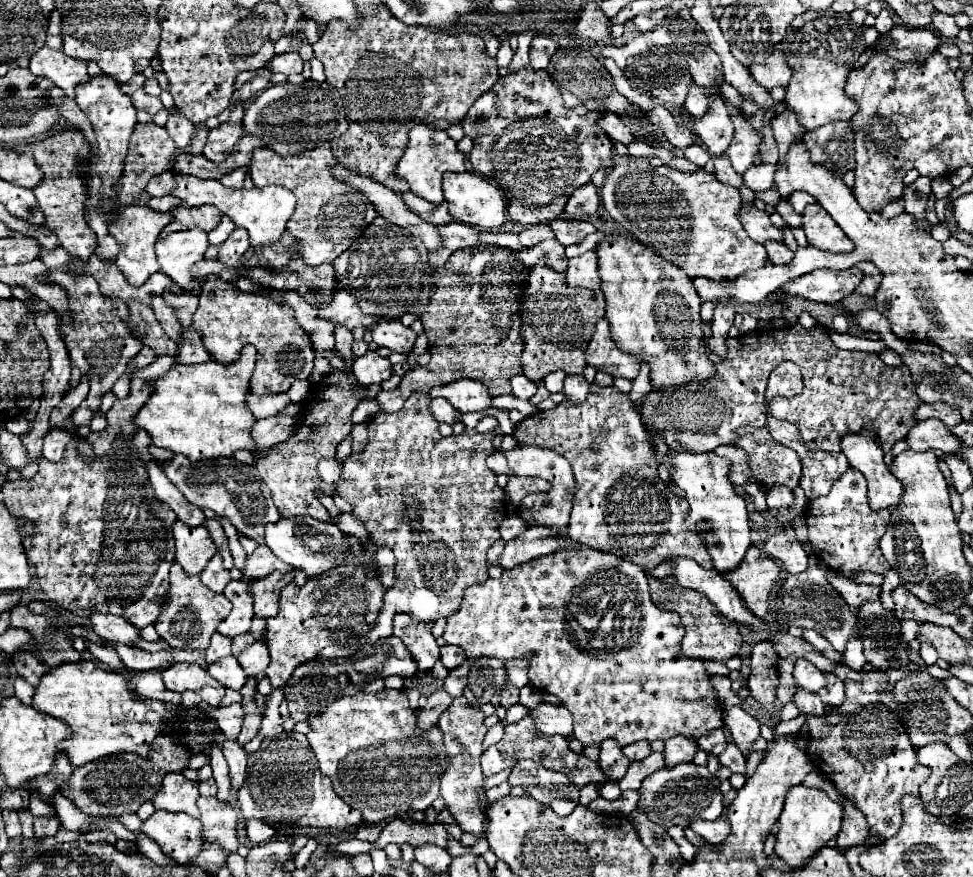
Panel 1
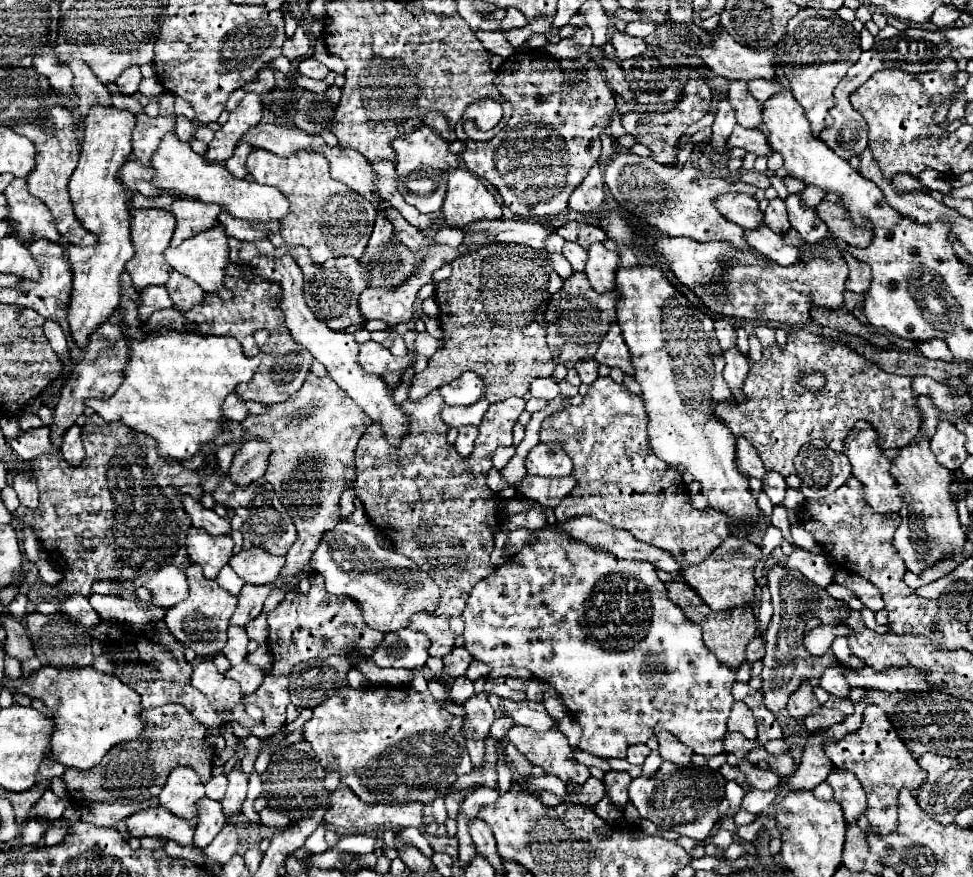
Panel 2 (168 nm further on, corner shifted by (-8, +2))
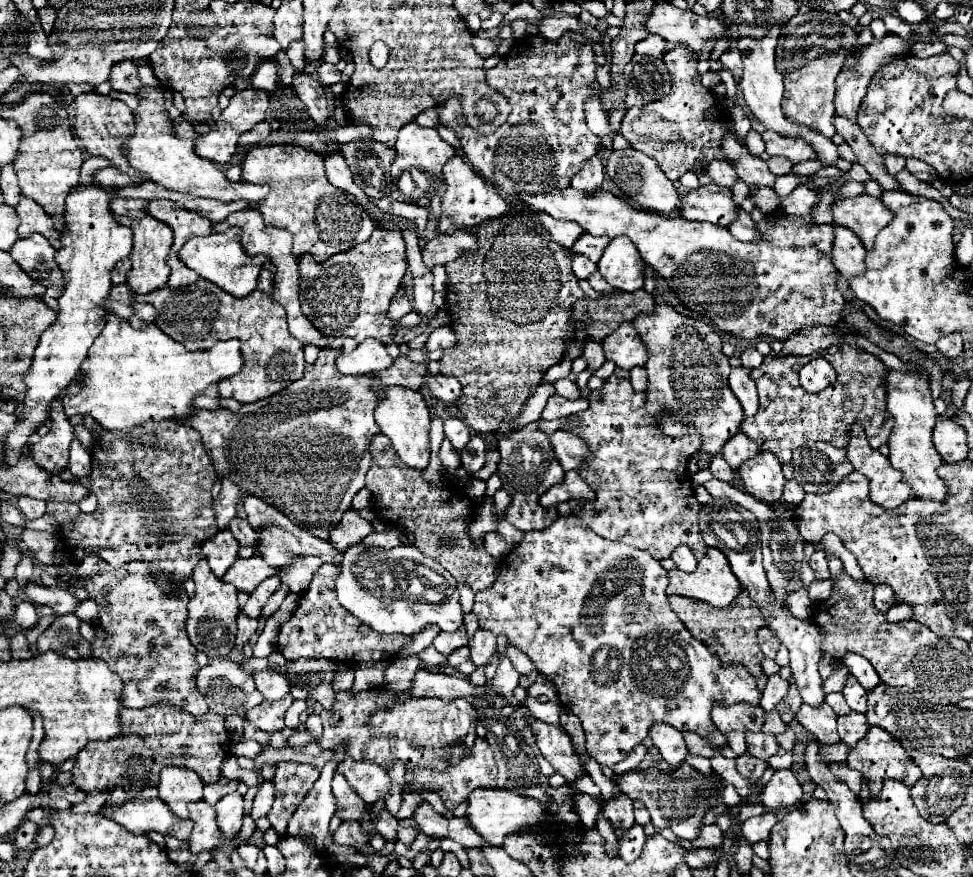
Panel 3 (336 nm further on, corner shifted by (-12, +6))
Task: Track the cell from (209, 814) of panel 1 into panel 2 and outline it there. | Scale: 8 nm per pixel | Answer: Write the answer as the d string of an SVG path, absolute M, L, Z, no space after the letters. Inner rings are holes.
M199 799L197 801L197 829L195 829L195 847L207 847L217 833L223 829L225 825L225 815L221 811L221 803L213 801L213 799Z

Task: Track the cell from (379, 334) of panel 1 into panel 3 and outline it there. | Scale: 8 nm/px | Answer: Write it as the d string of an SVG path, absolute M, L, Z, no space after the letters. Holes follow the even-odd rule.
M443 325L443 327L437 327L429 339L427 339L427 345L425 349L427 351L435 351L435 349L449 349L451 345L455 345L455 333L449 325Z

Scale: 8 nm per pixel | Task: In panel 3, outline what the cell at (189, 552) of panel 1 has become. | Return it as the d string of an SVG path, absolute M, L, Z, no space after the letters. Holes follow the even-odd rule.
M223 529L223 531L217 531L211 539L205 541L201 545L201 551L207 557L209 567L215 573L215 577L223 577L223 573L237 559L239 541L235 541L235 537L231 535L229 529Z

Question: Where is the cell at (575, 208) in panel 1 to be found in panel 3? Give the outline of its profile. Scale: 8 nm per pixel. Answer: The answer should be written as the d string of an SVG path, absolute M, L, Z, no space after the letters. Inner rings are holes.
M595 155L591 157L591 161L587 161L587 165L583 165L583 169L573 177L571 187L581 191L581 193L595 193L601 189L605 179L605 171L603 171L603 163L601 159Z

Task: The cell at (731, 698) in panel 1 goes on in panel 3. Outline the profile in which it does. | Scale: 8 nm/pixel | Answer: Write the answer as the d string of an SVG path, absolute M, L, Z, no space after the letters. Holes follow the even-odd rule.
M773 709L773 711L765 711L765 721L763 721L761 731L765 731L765 733L783 733L785 729L787 729L787 725L785 725L783 719L779 717L777 709Z

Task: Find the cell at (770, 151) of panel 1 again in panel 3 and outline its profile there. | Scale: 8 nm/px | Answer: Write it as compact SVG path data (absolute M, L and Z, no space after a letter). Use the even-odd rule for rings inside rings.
M771 157L769 161L767 161L767 165L769 165L769 169L771 169L771 173L775 173L775 175L787 175L787 173L791 173L791 161L787 161L785 157Z

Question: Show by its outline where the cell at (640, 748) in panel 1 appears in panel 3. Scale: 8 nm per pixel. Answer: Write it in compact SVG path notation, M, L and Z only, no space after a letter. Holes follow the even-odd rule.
M637 745L629 755L627 755L627 759L625 761L621 761L619 765L615 765L613 767L613 773L615 775L623 775L623 773L627 773L627 771L631 771L631 769L635 769L641 761L643 761L643 757L647 755L647 747L645 745Z

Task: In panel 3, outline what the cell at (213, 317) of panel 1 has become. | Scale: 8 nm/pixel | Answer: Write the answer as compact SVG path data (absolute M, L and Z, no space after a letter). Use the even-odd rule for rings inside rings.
M263 269L257 279L257 289L243 299L237 299L213 283L199 279L187 289L163 287L159 291L139 295L137 301L151 303L159 313L155 325L191 351L209 349L211 341L239 339L245 367L235 377L219 381L219 397L231 397L239 403L253 403L267 399L269 395L275 395L293 381L301 379L305 367L303 345L299 345L299 341L295 341L295 337L287 331L285 309L271 297L271 293L273 279L269 269Z

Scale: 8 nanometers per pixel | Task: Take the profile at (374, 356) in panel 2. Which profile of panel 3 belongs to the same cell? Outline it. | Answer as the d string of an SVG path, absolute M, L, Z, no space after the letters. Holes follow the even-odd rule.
M365 339L349 355L337 357L337 369L343 375L367 375L373 371L383 371L393 363L387 347L377 339Z

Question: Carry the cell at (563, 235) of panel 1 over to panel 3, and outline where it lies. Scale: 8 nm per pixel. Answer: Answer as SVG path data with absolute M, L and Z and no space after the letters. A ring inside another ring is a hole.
M583 233L583 235L575 241L573 251L575 251L575 253L583 253L583 255L589 257L593 263L597 263L599 257L601 257L601 253L603 253L603 249L607 247L609 241L611 241L609 237L595 237L595 235Z

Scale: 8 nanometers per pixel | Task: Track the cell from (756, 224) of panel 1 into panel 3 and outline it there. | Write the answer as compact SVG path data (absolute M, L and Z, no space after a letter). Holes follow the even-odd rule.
M703 185L689 191L681 199L681 215L691 221L709 221L729 227L739 213L739 205L733 201L733 193L727 187Z

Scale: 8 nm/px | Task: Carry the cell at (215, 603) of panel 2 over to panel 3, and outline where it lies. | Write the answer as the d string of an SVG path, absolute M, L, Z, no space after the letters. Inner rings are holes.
M203 559L193 573L195 581L195 595L187 603L187 635L191 643L197 647L197 651L203 651L207 657L223 657L229 655L233 645L235 645L235 635L237 635L237 625L235 619L239 615L239 605L237 605L237 589L231 583L225 583L217 579L207 561Z

